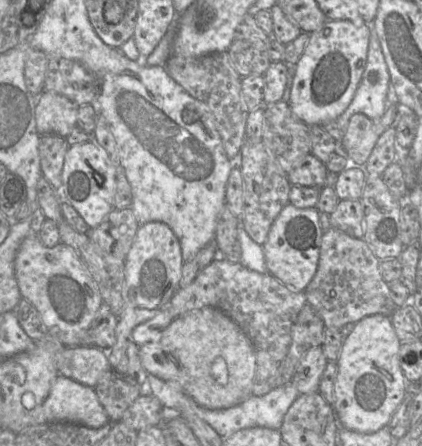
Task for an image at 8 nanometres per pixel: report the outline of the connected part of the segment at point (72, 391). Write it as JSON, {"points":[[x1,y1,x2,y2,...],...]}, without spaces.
{"points":[[59,374,47,398,35,411,34,425,69,422,100,428,109,421,94,388]]}

